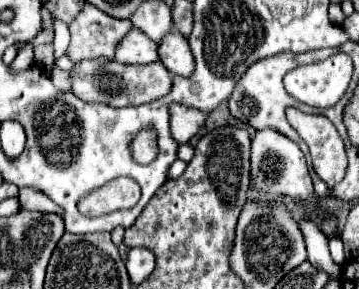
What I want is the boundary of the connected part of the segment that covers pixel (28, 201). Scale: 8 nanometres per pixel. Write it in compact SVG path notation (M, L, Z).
M19 189L19 201L21 201L21 209L61 213L61 209L53 201L49 201L45 193L37 193L37 189Z

